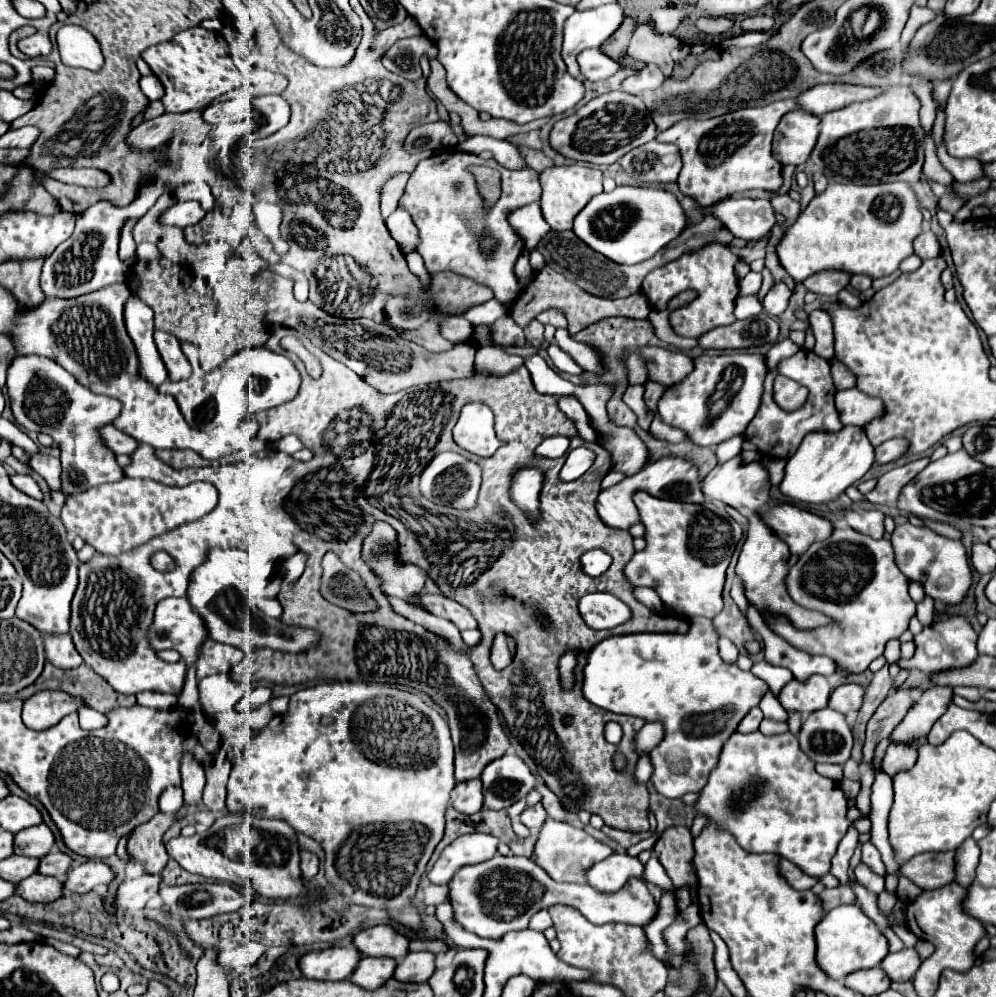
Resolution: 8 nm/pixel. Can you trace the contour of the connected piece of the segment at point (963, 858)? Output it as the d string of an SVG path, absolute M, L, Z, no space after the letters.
M967 838L963 846L957 850L957 878L955 882L961 886L969 886L975 878L975 868L979 862L979 848L973 838Z

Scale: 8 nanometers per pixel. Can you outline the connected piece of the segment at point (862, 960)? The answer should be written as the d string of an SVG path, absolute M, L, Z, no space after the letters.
M843 904L827 912L815 928L815 938L817 938L819 966L831 978L837 978L837 980L843 980L847 974L861 968L875 968L889 954L887 938L875 926L875 922L863 914L863 910L857 904Z

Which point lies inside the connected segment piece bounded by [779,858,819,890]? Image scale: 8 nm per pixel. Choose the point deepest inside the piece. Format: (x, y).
(797, 879)

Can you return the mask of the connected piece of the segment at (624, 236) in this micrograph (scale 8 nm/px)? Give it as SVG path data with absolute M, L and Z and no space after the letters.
M617 186L613 192L601 192L597 194L575 218L573 224L573 232L577 234L577 238L581 238L589 248L593 248L595 252L603 254L605 258L617 262L617 264L639 264L647 258L651 258L657 250L661 250L663 246L667 246L671 240L675 240L687 226L689 218L685 216L681 204L677 202L677 198L661 188L641 188L641 186Z

